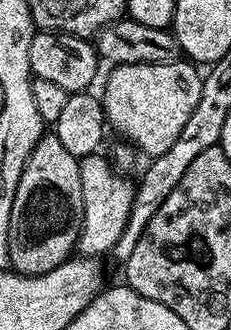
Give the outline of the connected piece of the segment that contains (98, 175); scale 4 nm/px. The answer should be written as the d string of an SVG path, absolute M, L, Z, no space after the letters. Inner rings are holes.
M99 152L89 157L79 158L80 178L82 179L82 207L84 208L84 224L76 240L76 249L81 257L103 258L111 254L118 243L119 236L126 229L126 219L130 219L130 211L134 203L136 190L133 182L127 181L123 172L114 168L107 156L100 157Z

